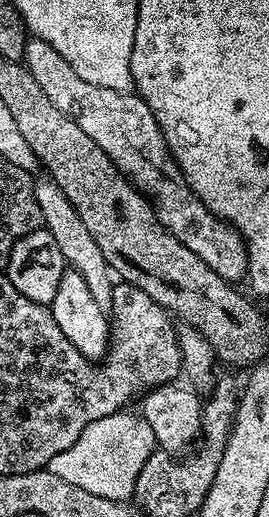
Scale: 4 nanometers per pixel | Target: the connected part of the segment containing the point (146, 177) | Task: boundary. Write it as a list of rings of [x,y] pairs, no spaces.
[[[35,37],[29,38],[22,62],[34,81],[42,85],[46,97],[50,97],[50,101],[54,101],[54,105],[58,105],[58,109],[73,119],[78,129],[82,129],[82,133],[86,133],[86,137],[90,137],[90,141],[94,141],[94,145],[114,161],[129,183],[147,196],[161,225],[174,233],[190,253],[198,253],[198,257],[202,257],[218,277],[233,285],[247,276],[248,246],[244,244],[244,238],[229,223],[218,218],[196,196],[194,189],[190,189],[166,145],[164,130],[144,99],[132,91],[105,89],[103,85],[94,85],[78,77],[78,73],[70,69],[70,61],[66,61],[58,49]]]

